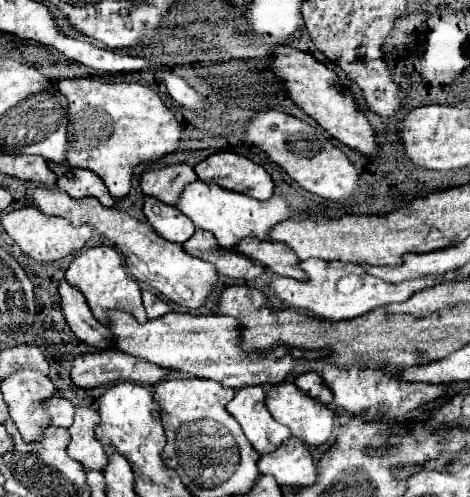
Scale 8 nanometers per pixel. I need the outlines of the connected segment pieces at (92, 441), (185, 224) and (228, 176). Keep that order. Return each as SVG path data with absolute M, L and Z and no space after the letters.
M78 405L74 423L68 429L70 437L72 437L72 441L68 445L68 455L72 459L80 461L86 469L104 471L108 457L104 455L104 449L94 435L96 425L98 425L98 413L86 405Z
M146 197L144 215L164 239L174 243L188 241L196 231L194 223L186 215L182 215L176 207L166 205L154 197Z
M220 151L206 157L194 167L194 171L204 183L216 183L260 201L270 199L274 193L274 183L266 169L232 151Z

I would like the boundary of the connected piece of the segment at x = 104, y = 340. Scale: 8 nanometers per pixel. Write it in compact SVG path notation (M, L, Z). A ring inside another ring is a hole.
M60 281L60 297L62 297L62 311L64 317L74 331L74 335L84 341L86 345L92 345L96 349L110 349L110 331L106 325L98 323L92 317L92 311L80 291L76 287L68 285L66 281Z

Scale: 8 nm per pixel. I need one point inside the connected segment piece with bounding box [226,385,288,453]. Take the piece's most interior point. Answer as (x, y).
(248, 407)

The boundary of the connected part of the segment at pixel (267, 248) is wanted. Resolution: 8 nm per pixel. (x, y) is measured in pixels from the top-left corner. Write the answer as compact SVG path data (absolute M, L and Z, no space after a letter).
M244 239L236 247L238 253L262 261L270 271L282 275L282 277L292 277L292 279L306 279L306 273L298 267L300 259L286 247L284 243L278 241L258 241L258 239Z

